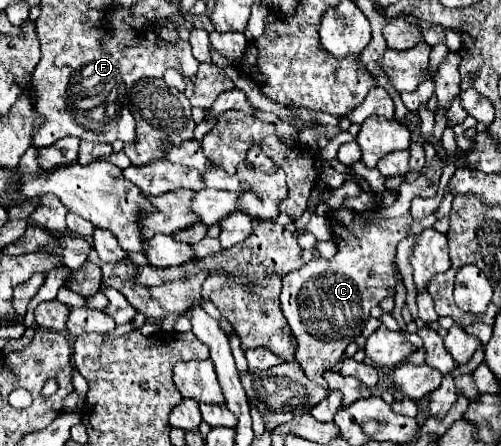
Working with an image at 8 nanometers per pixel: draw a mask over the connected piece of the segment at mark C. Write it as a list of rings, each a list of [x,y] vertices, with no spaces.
[[[336,209],[330,215],[334,243],[338,253],[332,259],[314,257],[304,267],[282,277],[280,307],[288,327],[296,339],[294,359],[310,381],[326,387],[324,373],[334,369],[344,355],[344,349],[362,335],[370,309],[384,297],[396,295],[396,245],[408,237],[412,227],[410,215],[366,223],[362,214],[350,209]]]

